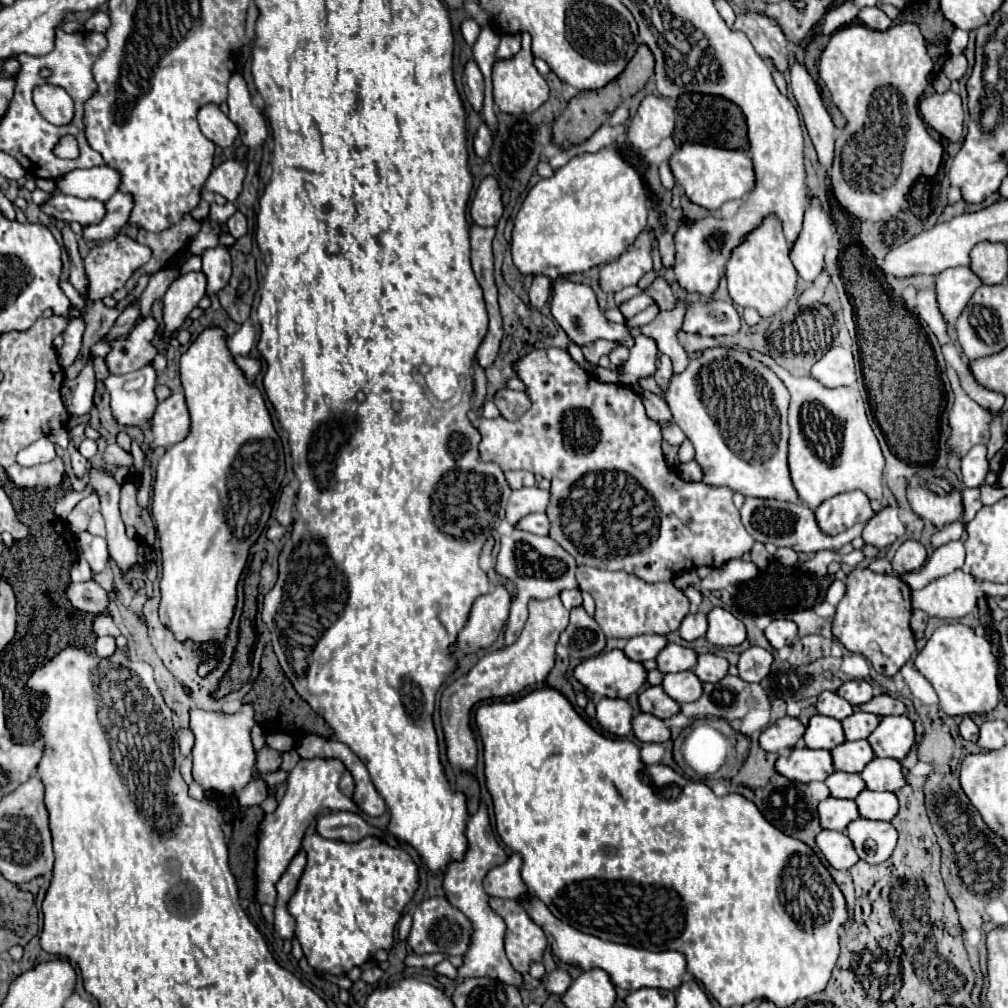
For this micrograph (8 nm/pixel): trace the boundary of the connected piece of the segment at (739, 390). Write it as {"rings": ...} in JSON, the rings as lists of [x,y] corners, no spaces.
{"rings":[[[729,345],[703,349],[701,357],[691,359],[683,373],[671,375],[667,389],[663,389],[663,399],[671,409],[673,421],[693,443],[695,461],[703,471],[705,485],[727,487],[733,493],[741,493],[745,497],[777,499],[791,503],[799,501],[795,489],[791,487],[791,477],[787,471],[789,391],[767,365],[753,359],[749,353]]]}

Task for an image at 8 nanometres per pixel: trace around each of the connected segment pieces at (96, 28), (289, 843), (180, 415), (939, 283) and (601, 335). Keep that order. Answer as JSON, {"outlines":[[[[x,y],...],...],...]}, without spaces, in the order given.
{"outlines":[[[[95,11],[87,21],[85,21],[85,31],[93,33],[105,33],[109,27],[109,15],[105,11]]],[[[301,759],[289,773],[285,797],[279,801],[279,807],[271,815],[265,815],[258,830],[256,900],[261,905],[275,903],[277,897],[275,883],[281,879],[291,859],[299,853],[303,835],[307,827],[315,821],[319,811],[337,809],[337,811],[360,813],[358,807],[353,805],[353,801],[339,791],[339,779],[343,771],[345,767],[343,763],[339,763],[339,759],[309,759],[309,761]]],[[[173,393],[169,399],[157,405],[157,411],[151,421],[153,447],[169,447],[183,441],[189,433],[189,411],[185,405],[185,397],[181,393]]],[[[955,267],[955,269],[947,269],[943,273],[939,273],[935,277],[935,291],[937,291],[937,305],[941,315],[945,317],[945,321],[949,323],[951,331],[951,341],[955,343],[959,355],[963,357],[963,351],[957,343],[955,337],[955,321],[961,315],[961,311],[965,309],[965,305],[969,303],[969,299],[973,297],[973,293],[979,287],[979,279],[975,279],[975,275],[971,275],[969,267]]],[[[559,277],[553,281],[553,297],[551,297],[551,313],[555,317],[555,321],[565,329],[565,333],[569,335],[571,341],[575,341],[577,345],[585,345],[591,343],[595,339],[607,339],[607,341],[617,341],[619,345],[625,347],[633,347],[635,339],[629,331],[627,325],[617,325],[617,323],[609,323],[595,299],[595,293],[589,285],[583,283],[571,283],[567,281],[567,277]]]]}

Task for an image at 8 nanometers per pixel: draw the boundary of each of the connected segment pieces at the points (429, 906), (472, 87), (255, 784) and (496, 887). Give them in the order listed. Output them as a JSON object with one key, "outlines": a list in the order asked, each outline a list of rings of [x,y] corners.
{"outlines":[[[[431,897],[419,903],[413,911],[413,927],[409,931],[407,943],[417,955],[425,953],[447,953],[447,955],[465,955],[471,939],[471,923],[467,917],[455,909],[445,897]]],[[[469,61],[463,71],[463,89],[471,107],[479,113],[483,107],[483,75],[475,61]]],[[[255,779],[251,783],[247,783],[247,787],[243,787],[243,791],[239,793],[239,805],[241,807],[253,807],[253,805],[261,805],[261,801],[267,797],[267,789],[263,779]]],[[[511,855],[503,867],[495,867],[489,871],[487,879],[483,881],[485,891],[491,897],[501,897],[501,899],[513,899],[513,901],[523,901],[529,899],[533,893],[527,889],[527,885],[521,879],[521,865],[523,859],[521,855]]]]}

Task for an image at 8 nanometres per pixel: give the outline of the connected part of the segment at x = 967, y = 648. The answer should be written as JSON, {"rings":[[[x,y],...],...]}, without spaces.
{"rings":[[[949,623],[949,625],[941,625],[939,629],[935,629],[927,645],[919,651],[915,659],[915,667],[933,685],[935,693],[939,695],[939,705],[947,715],[983,715],[983,713],[991,713],[999,703],[1001,689],[997,683],[997,659],[991,653],[989,641],[985,637],[977,637],[973,629],[967,625]]]}

